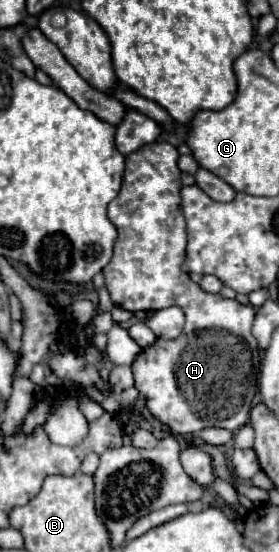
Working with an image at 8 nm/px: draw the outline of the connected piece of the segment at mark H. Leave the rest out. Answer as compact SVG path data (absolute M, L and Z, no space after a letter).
M156 141L130 155L126 155L126 173L118 197L108 205L108 217L118 229L114 243L114 255L104 267L106 289L114 305L132 313L164 309L166 305L178 305L186 315L184 333L178 341L156 341L142 349L132 363L134 387L146 399L150 413L170 427L176 435L198 433L206 427L222 427L236 431L248 423L252 399L258 391L260 349L252 335L252 323L256 311L252 305L240 305L236 299L224 299L218 293L206 293L198 283L182 271L186 249L186 221L180 209L180 169L178 151L166 141Z

